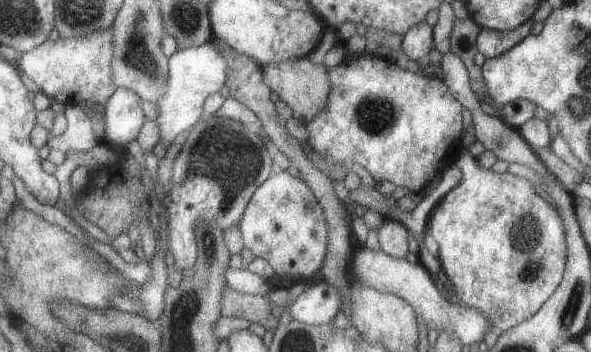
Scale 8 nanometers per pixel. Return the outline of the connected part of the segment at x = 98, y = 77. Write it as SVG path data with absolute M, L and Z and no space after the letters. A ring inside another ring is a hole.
M110 28L92 37L61 37L56 42L47 41L34 51L24 53L17 62L18 66L44 93L66 106L82 105L90 100L106 105L119 90L113 82L114 32L115 29Z

